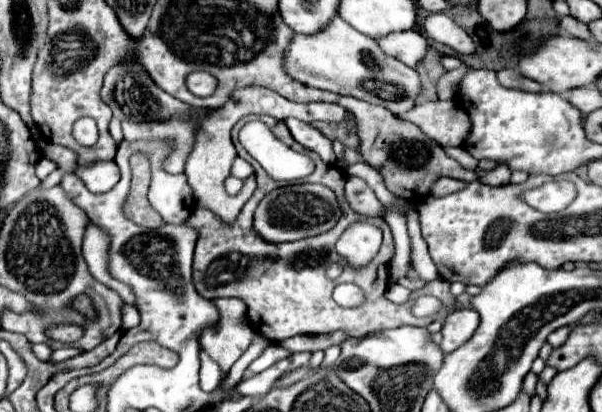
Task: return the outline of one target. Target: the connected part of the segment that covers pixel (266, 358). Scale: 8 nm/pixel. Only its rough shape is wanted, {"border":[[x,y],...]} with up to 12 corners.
{"border":[[269,345],[249,367],[247,373],[261,373],[277,359],[289,355],[279,345]]}

